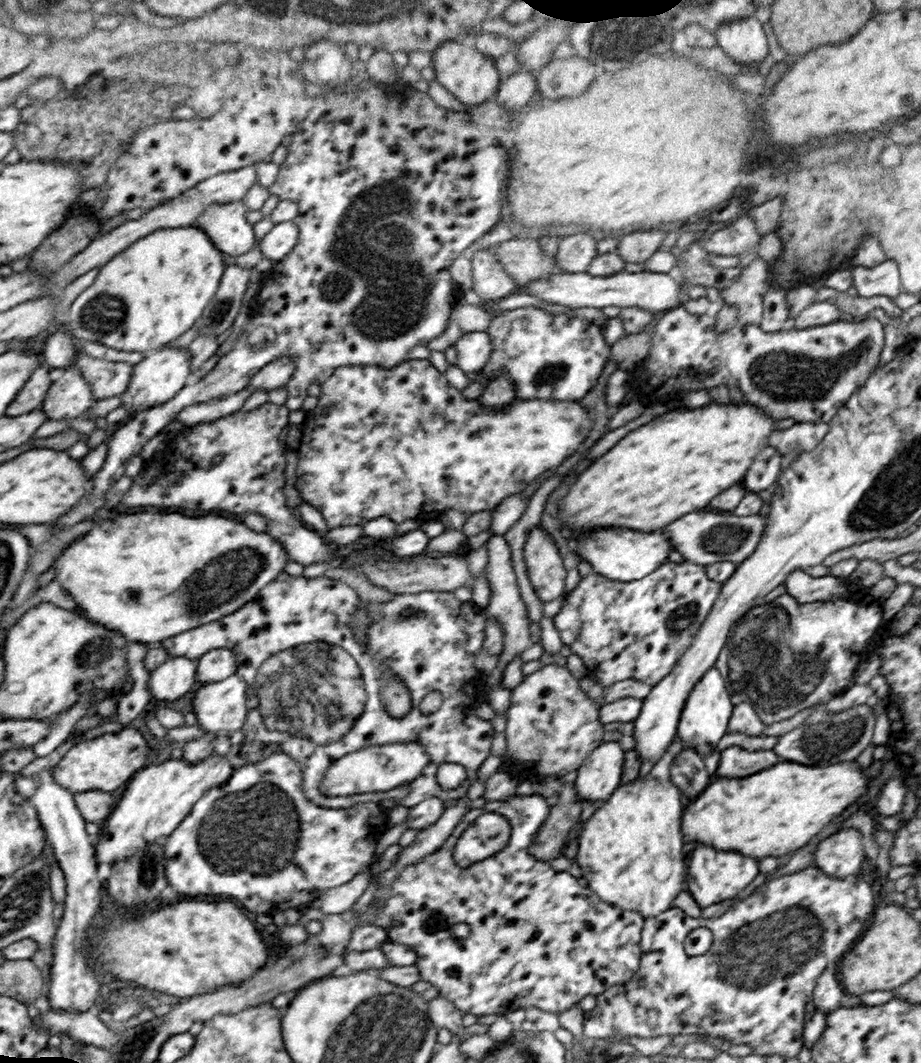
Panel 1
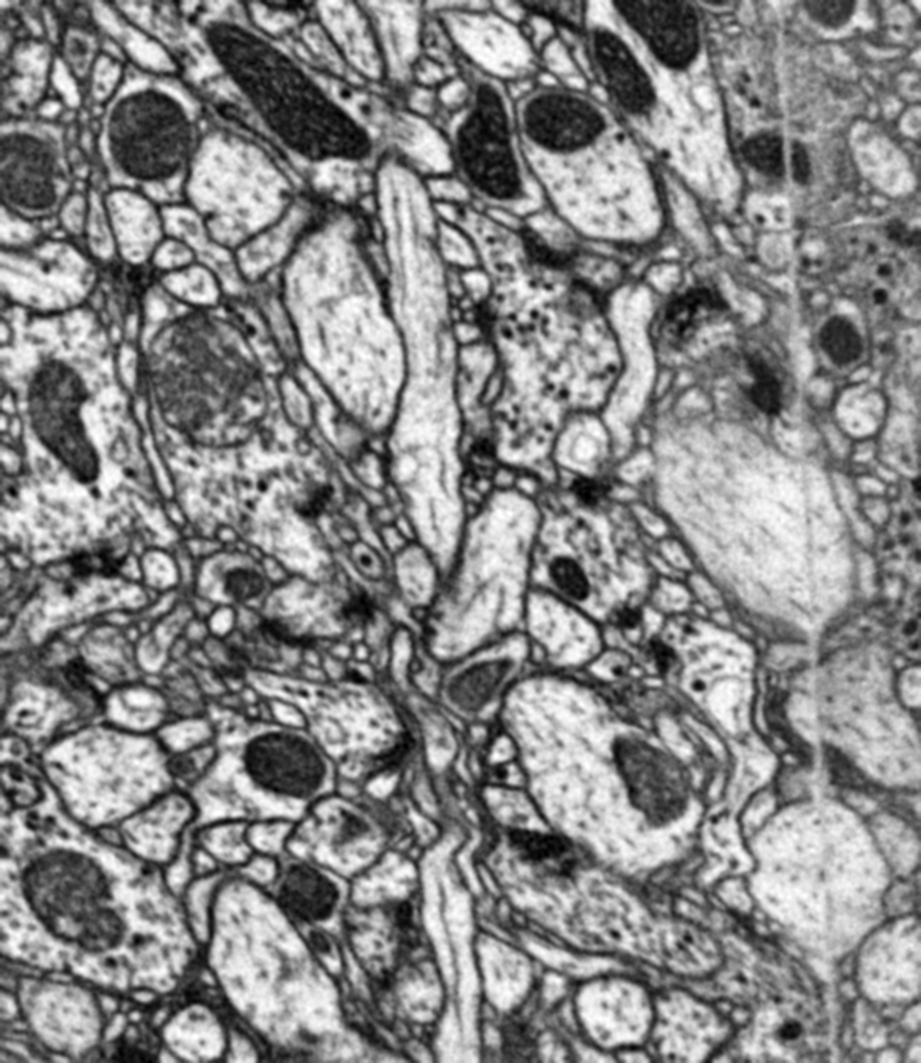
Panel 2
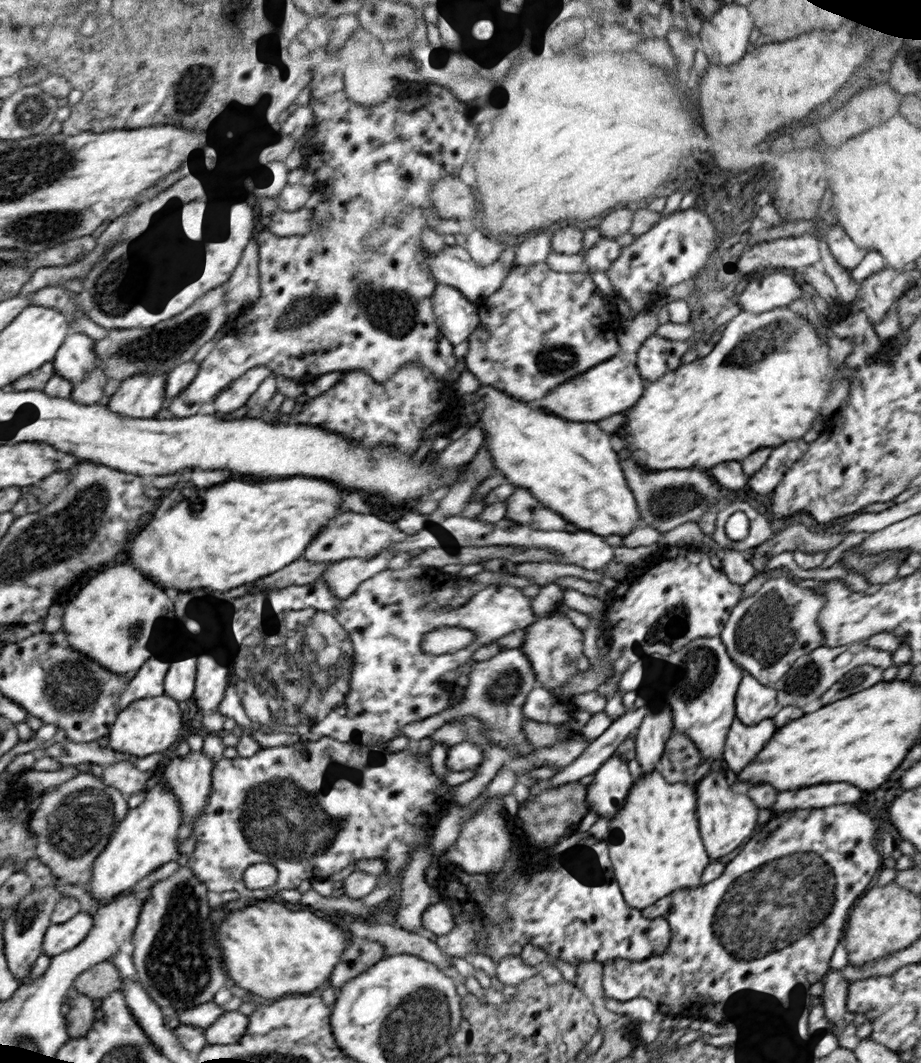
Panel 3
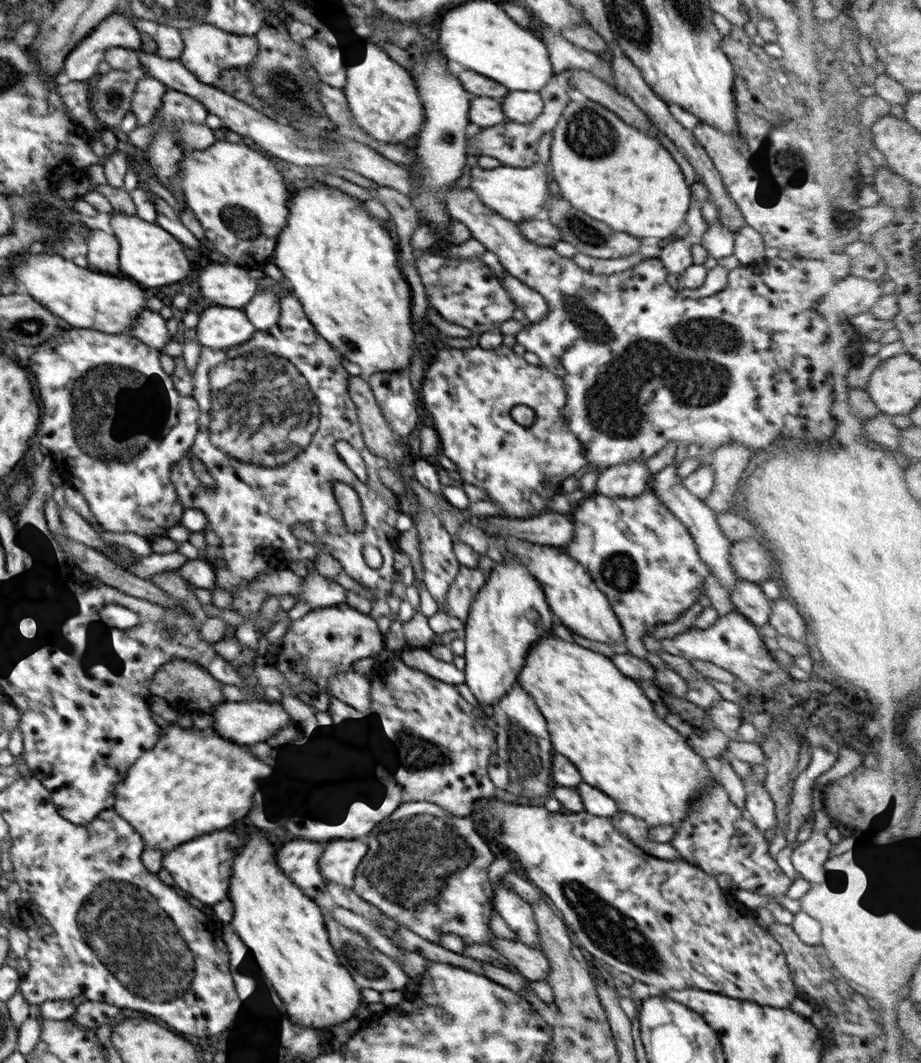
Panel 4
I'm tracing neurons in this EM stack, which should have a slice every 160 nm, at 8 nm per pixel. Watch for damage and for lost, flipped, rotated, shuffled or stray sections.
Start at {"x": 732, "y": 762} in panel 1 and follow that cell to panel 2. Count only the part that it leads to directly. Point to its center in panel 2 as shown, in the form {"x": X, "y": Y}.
{"x": 226, "y": 843}

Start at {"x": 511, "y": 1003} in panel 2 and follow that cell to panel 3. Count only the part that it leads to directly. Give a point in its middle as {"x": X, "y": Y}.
{"x": 917, "y": 532}

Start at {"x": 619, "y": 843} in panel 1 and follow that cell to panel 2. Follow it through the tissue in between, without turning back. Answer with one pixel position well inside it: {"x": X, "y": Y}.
{"x": 104, "y": 776}

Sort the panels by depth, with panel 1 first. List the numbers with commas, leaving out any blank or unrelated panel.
1, 4, 3, 2

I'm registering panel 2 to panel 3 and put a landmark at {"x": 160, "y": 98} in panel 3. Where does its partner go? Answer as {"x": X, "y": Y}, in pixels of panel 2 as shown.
{"x": 745, "y": 110}

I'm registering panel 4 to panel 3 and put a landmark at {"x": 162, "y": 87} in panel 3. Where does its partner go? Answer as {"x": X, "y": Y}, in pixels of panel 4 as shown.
{"x": 790, "y": 135}

